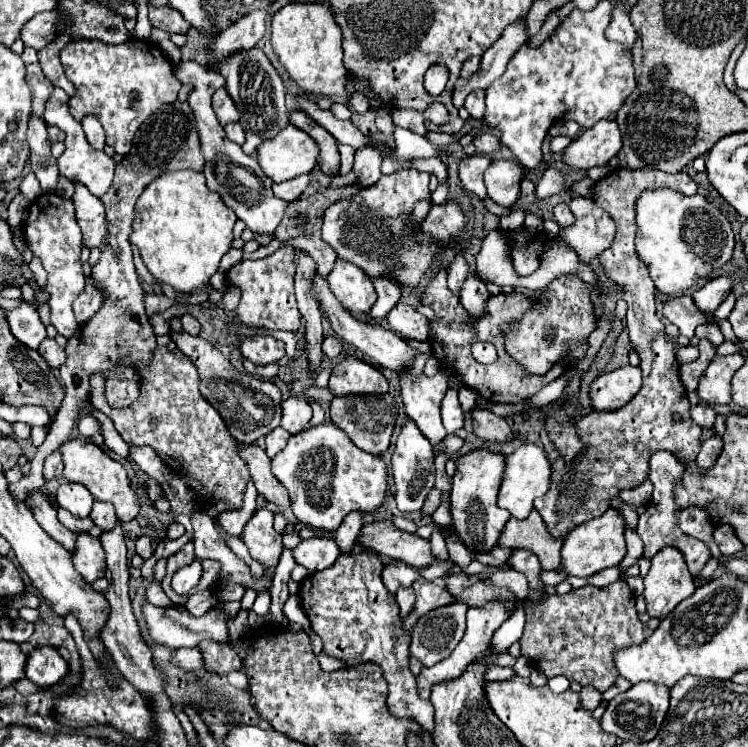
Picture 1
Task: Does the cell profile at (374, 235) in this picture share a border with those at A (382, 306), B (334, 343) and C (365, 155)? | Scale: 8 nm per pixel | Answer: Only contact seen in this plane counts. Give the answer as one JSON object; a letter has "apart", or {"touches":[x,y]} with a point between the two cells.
{"A":{"touches":[389,276]},"B":"apart","C":{"touches":[373,184]}}

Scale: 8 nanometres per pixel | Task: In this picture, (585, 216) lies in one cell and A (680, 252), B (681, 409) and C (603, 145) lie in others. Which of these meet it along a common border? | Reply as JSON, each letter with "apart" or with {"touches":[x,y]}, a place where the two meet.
{"A":"apart","B":{"touches":[614,223]},"C":"apart"}

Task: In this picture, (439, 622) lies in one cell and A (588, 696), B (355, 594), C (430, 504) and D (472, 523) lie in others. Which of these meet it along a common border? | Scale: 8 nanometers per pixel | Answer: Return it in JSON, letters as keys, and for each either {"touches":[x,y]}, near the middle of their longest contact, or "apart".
{"A":"apart","B":{"touches":[409,645]},"C":"apart","D":"apart"}

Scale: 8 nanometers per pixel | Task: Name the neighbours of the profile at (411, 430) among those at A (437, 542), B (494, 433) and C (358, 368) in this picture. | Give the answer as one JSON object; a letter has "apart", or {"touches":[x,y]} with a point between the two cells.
{"A":"apart","B":"apart","C":"apart"}

